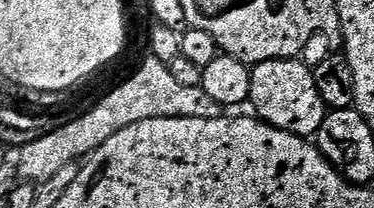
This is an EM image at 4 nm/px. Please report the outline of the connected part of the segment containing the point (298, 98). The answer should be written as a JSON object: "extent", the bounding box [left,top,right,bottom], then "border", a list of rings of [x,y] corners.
{"extent":[251,58,329,136],"border":[[[274,58],[268,62],[260,62],[251,72],[251,101],[254,113],[264,122],[271,126],[276,126],[279,130],[284,130],[290,134],[300,136],[312,136],[319,134],[323,128],[323,122],[329,113],[327,101],[323,98],[323,93],[319,91],[319,79],[316,71],[310,70],[303,63],[303,60],[294,58]]]}

